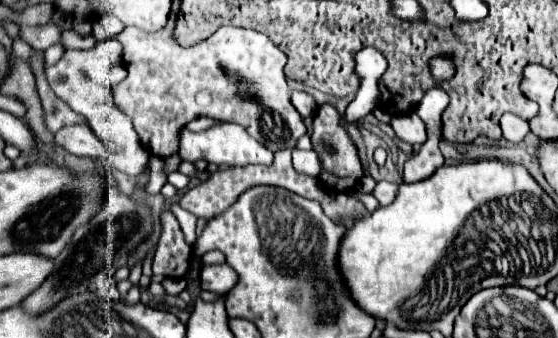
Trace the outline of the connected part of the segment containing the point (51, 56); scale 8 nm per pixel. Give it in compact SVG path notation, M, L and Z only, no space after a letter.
M51 46L51 48L47 48L47 50L45 50L45 54L43 54L45 68L49 68L49 66L51 66L51 64L55 64L55 62L59 62L59 58L63 56L63 52L65 52L65 48L63 48L63 46Z

